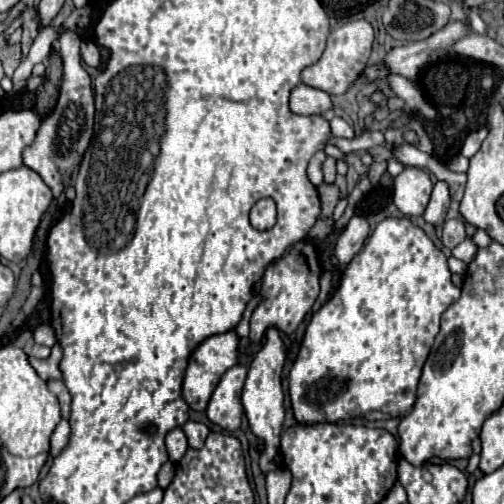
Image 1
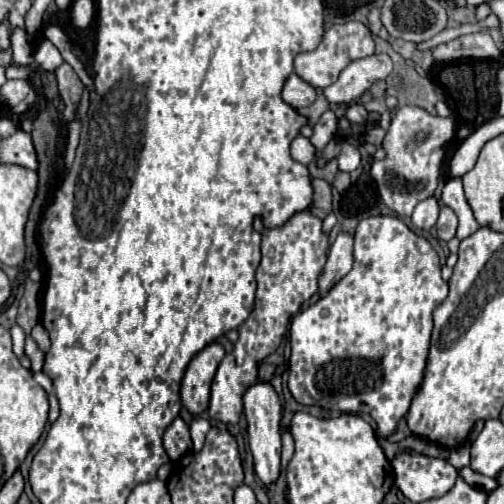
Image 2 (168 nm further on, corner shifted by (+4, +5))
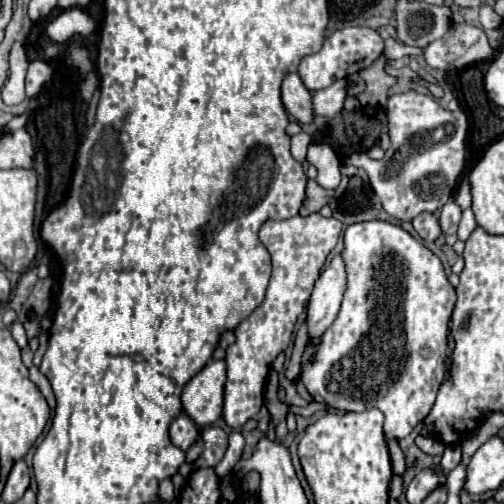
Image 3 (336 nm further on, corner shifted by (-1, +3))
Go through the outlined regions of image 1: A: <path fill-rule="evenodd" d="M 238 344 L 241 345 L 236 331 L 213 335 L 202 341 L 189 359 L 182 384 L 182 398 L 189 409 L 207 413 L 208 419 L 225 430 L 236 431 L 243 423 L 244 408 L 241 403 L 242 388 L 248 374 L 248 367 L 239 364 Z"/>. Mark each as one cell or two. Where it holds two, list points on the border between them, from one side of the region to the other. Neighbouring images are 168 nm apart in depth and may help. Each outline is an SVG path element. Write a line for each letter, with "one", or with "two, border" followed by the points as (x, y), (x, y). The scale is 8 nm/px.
A: two, border (238, 364), (230, 366), (218, 379), (209, 396), (205, 410)

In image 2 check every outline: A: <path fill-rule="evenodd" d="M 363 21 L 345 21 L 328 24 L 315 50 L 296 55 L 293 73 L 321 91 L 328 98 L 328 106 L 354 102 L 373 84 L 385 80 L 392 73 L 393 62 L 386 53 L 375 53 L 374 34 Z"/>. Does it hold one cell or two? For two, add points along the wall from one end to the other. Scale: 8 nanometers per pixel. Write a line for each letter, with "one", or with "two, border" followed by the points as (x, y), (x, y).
A: two, border (375, 53), (354, 59), (332, 83), (320, 90)

